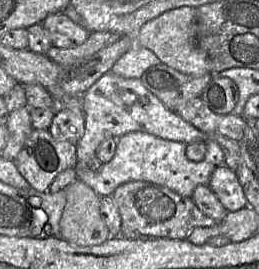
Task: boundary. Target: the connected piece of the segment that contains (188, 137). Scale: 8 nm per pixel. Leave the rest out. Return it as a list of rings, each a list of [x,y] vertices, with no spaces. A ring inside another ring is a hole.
[[[111,71],[102,75],[83,95],[85,113],[85,133],[77,143],[77,164],[89,167],[99,145],[111,137],[141,131],[156,137],[183,142],[187,145],[202,141],[206,144],[204,161],[219,167],[224,165],[224,153],[219,144],[209,138],[192,124],[186,122],[178,113],[169,110],[154,94],[148,91],[137,78],[124,78]]]

